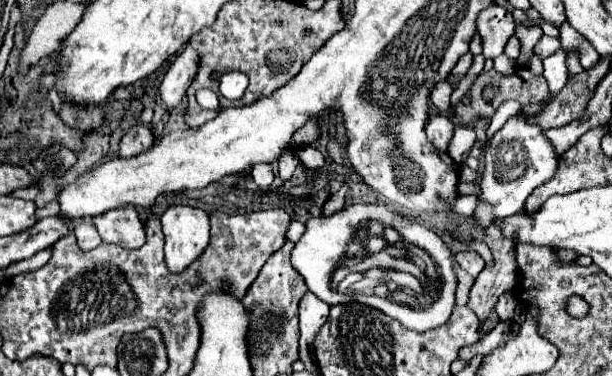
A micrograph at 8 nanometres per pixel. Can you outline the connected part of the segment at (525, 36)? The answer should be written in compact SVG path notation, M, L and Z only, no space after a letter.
M516 24L516 36L522 42L522 52L516 60L516 66L522 68L522 66L528 66L528 58L532 54L532 48L536 46L536 42L542 36L542 28L540 26L520 26L520 24Z

